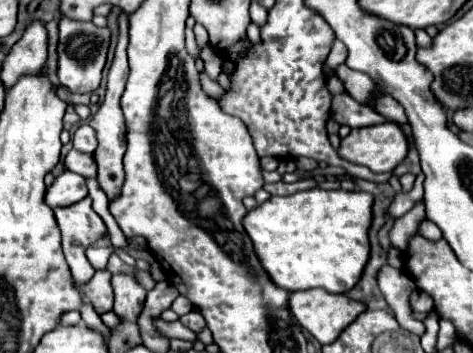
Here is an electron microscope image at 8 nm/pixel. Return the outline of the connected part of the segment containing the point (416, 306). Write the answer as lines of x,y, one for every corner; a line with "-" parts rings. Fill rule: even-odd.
416,289
416,291
412,293
412,297
410,297
410,305
412,305
412,309
418,311
418,313
430,313
430,311
434,309
434,299
428,297
428,293

